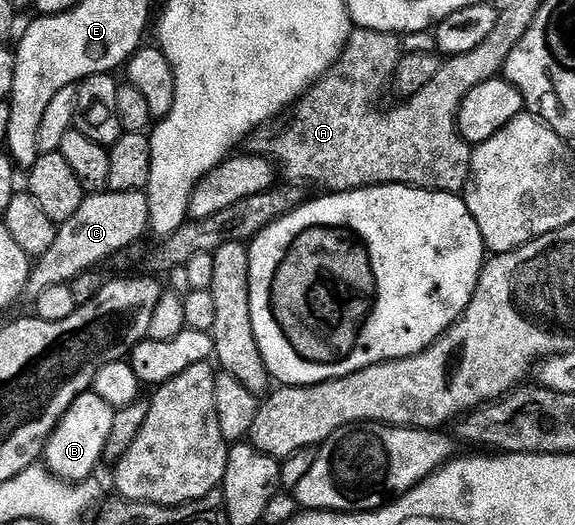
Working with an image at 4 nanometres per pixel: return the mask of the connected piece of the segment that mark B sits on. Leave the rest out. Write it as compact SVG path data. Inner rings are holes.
M92 393L80 395L50 435L43 452L44 466L69 484L83 483L91 478L102 466L105 450L110 450L114 414L115 408L103 401L103 397Z

